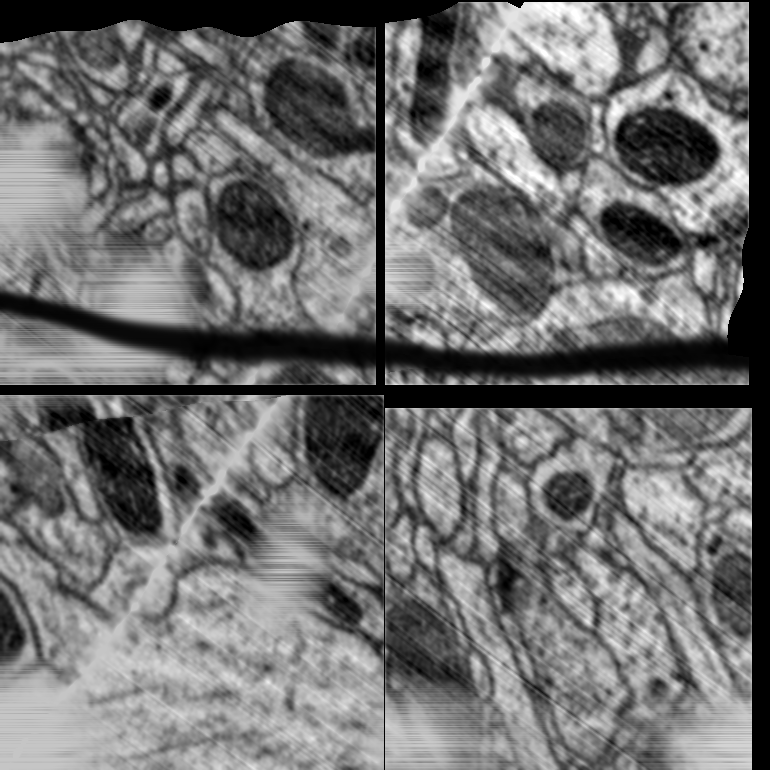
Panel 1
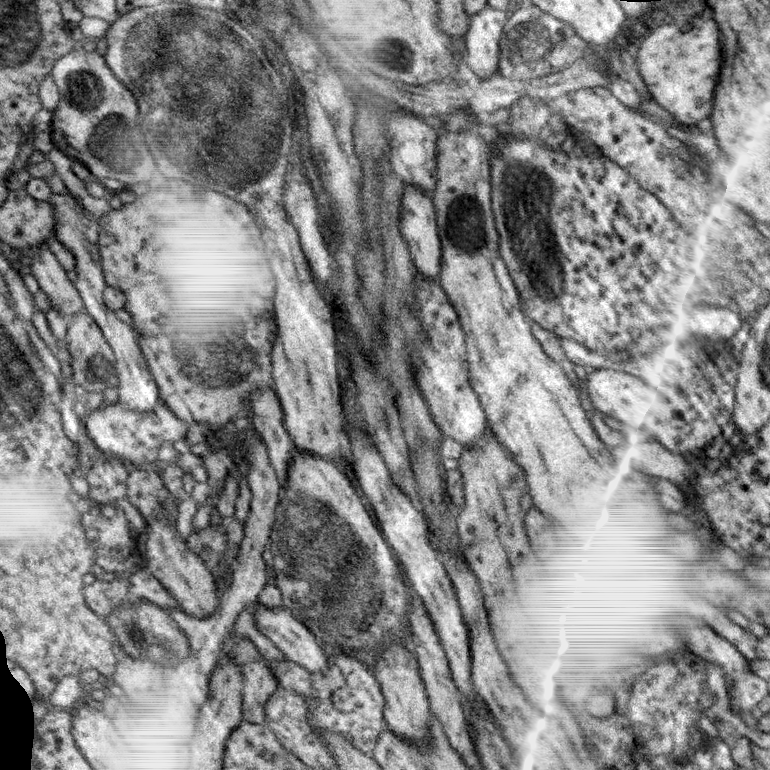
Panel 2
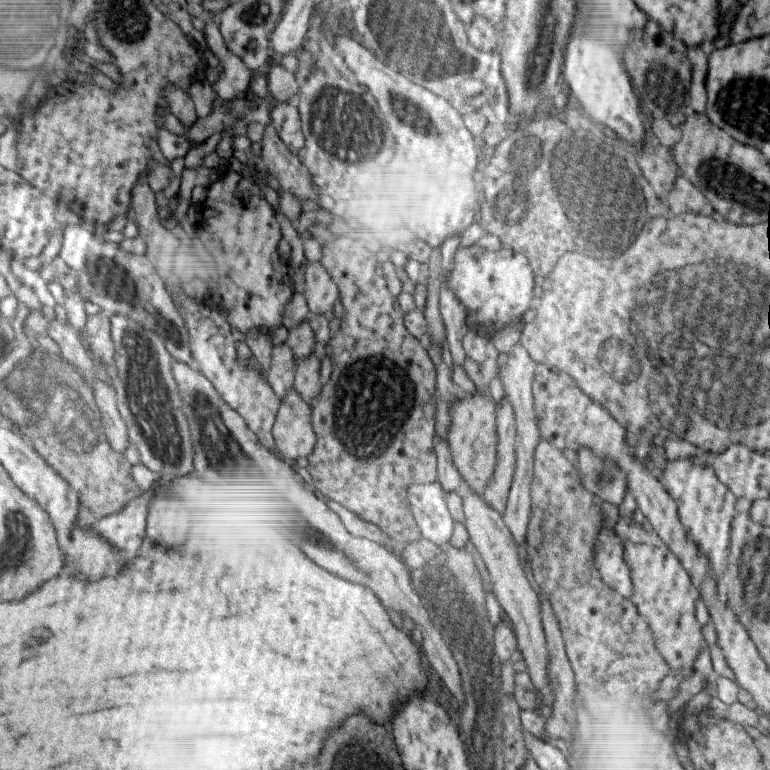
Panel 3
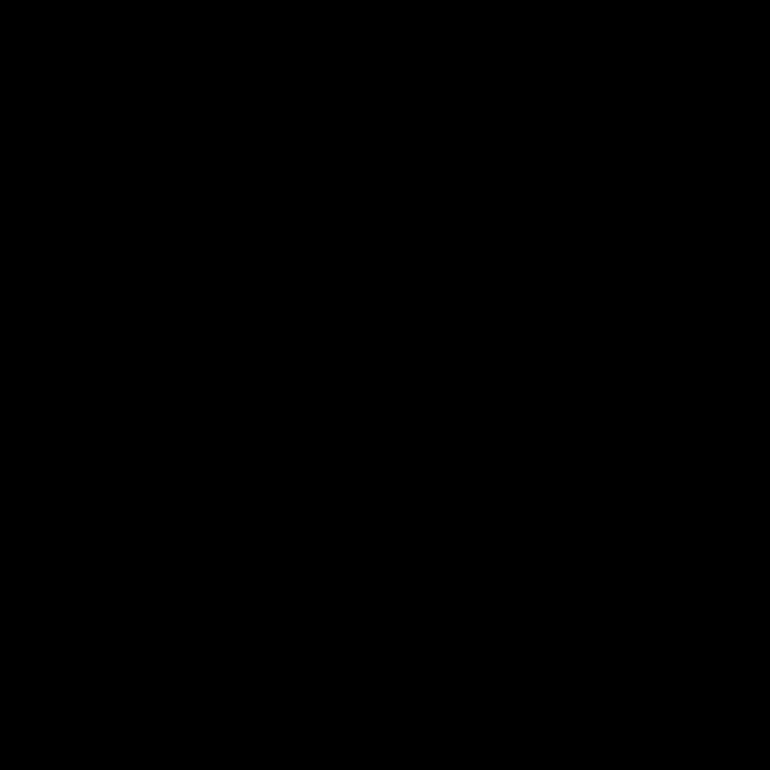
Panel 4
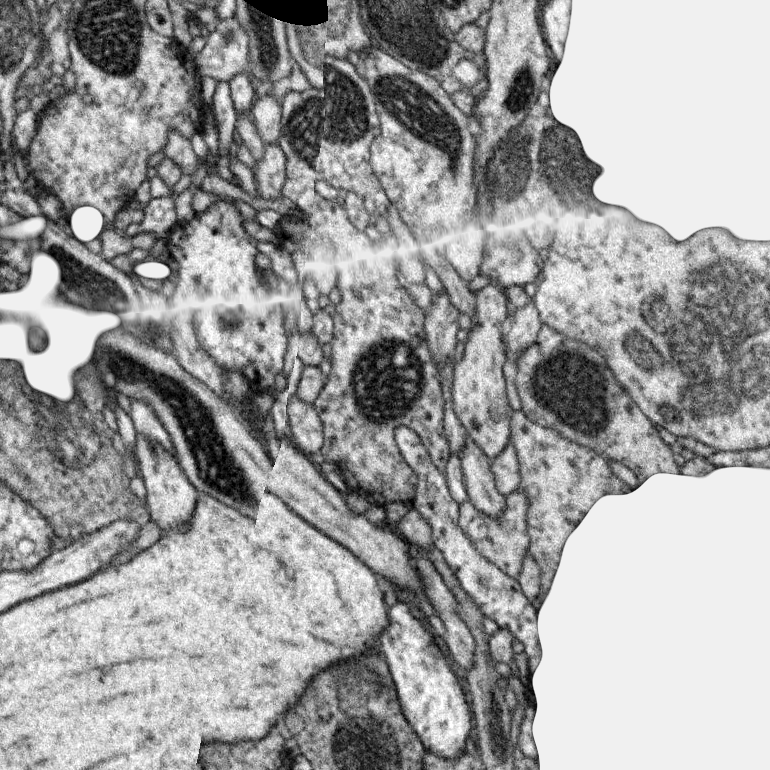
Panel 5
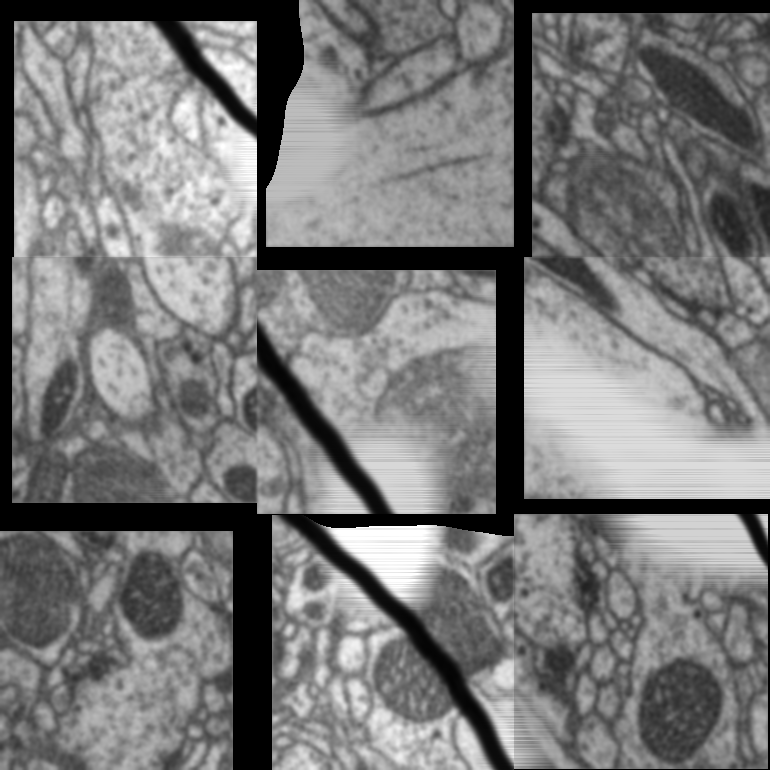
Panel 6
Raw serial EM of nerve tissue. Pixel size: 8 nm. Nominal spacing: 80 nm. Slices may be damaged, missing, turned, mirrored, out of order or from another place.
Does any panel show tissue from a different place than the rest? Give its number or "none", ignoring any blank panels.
2

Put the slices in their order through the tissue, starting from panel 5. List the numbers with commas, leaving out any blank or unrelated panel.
5, 6, 3, 1

